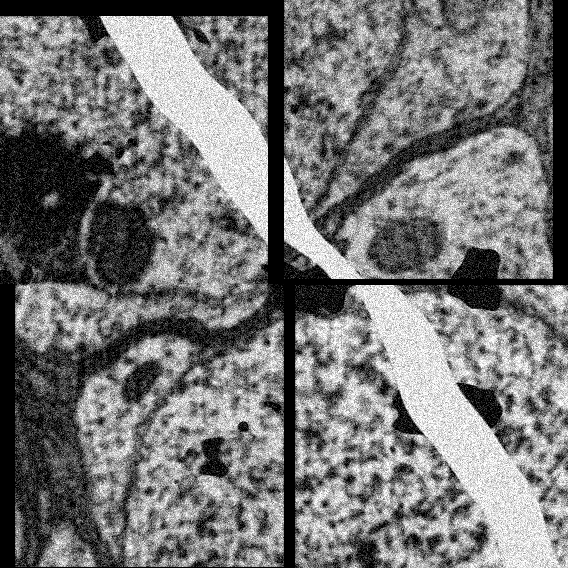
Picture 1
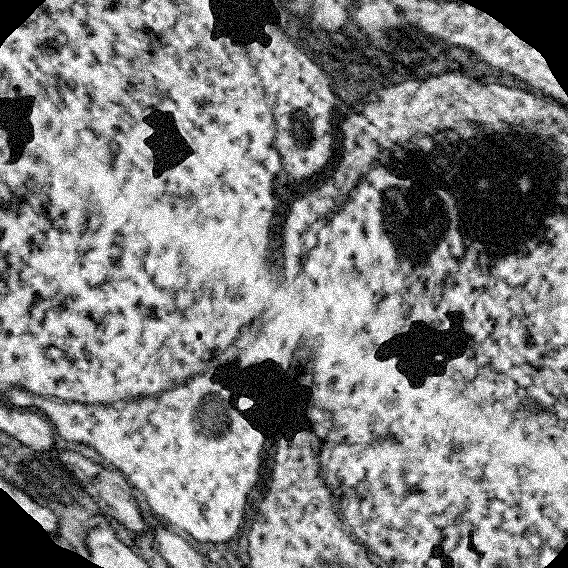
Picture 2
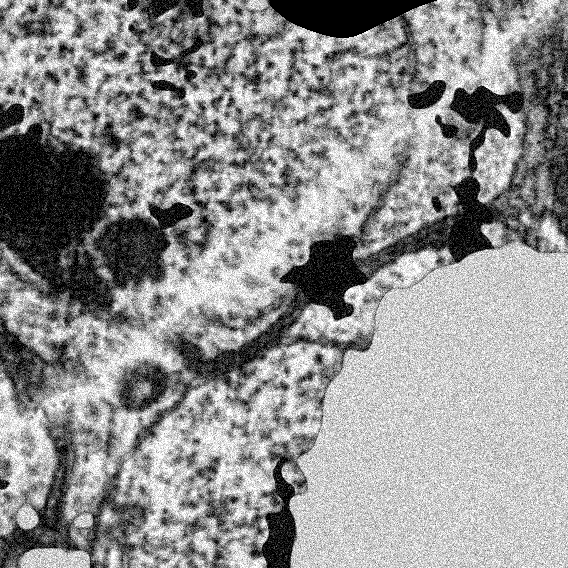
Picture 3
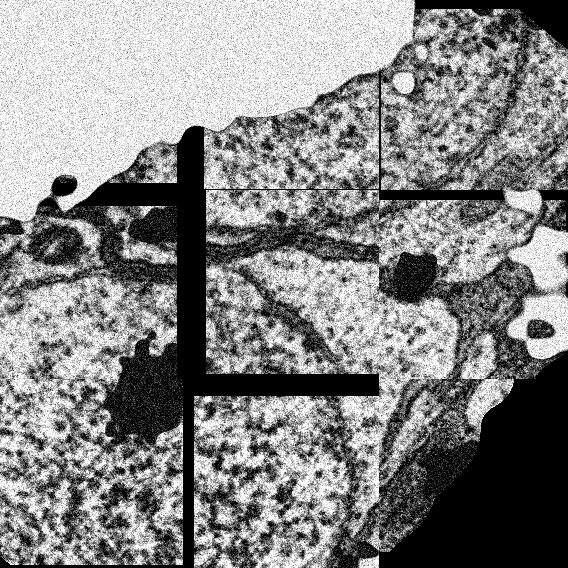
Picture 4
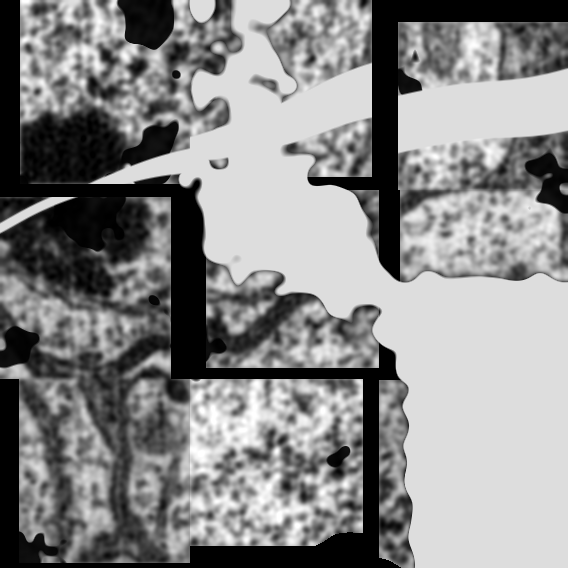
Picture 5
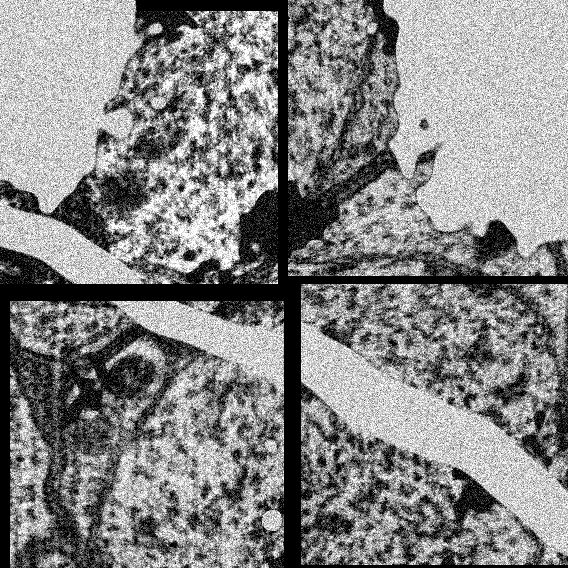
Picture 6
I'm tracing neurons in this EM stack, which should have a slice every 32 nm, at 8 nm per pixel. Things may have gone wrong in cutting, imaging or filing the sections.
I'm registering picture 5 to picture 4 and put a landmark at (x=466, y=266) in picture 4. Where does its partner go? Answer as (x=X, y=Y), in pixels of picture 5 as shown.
(x=490, y=148)

